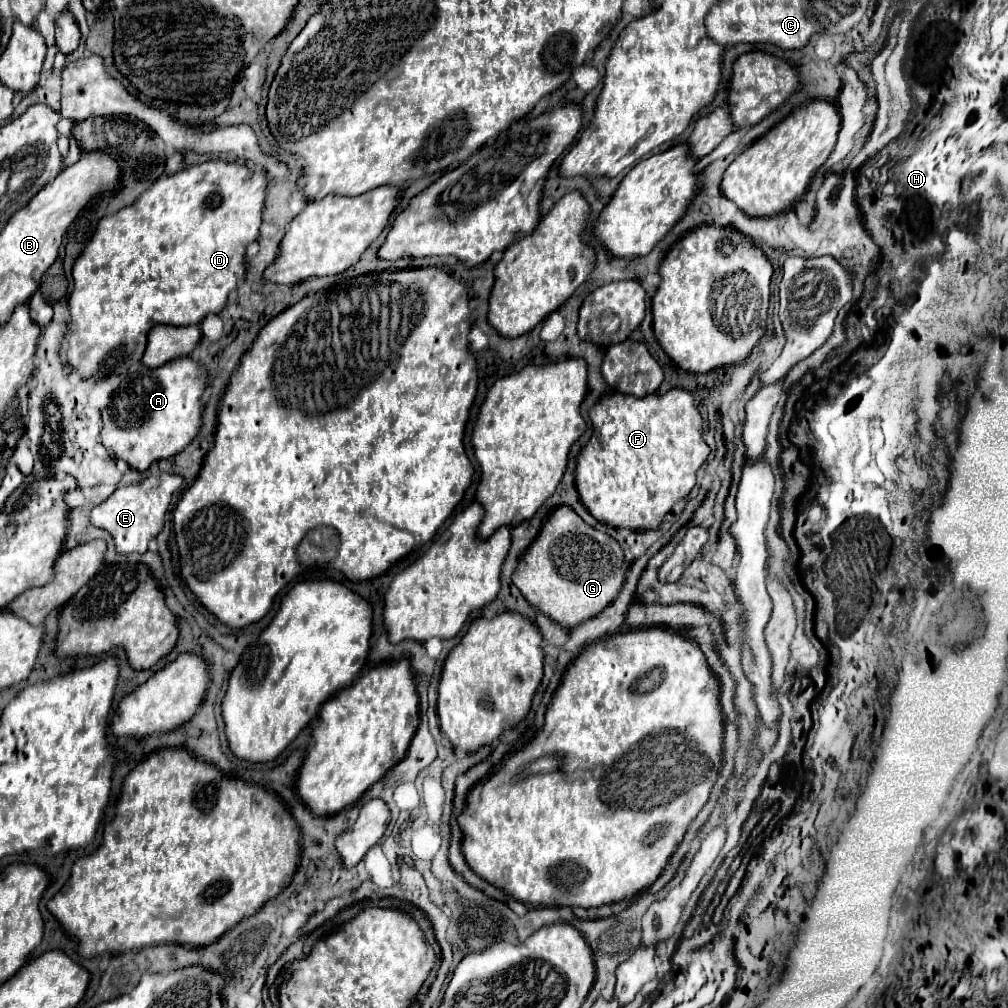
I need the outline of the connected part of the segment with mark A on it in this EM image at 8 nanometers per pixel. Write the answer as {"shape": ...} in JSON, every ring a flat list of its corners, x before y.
{"shape":[[178,358,160,368,138,366,114,390,110,404,102,410,100,440,108,454,124,460,132,470,146,472,152,462,182,452,198,434,202,424,202,392,206,370,192,358]]}

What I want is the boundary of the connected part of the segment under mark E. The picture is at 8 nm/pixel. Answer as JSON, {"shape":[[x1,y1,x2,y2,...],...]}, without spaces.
{"shape":[[154,472,140,484,130,484,116,488,114,494,98,504,92,514,90,522,96,528,106,530,116,544,116,554,144,554,148,550,150,538,154,538,164,528,164,512,172,502,172,494,180,488,182,478,168,474,168,472]]}

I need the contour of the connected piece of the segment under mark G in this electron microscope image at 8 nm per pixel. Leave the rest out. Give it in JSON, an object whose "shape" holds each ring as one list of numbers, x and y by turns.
{"shape":[[558,506,518,560,512,582,534,608,572,630,612,604,624,584,624,572,626,564,618,542,610,534,588,526,570,506]]}

